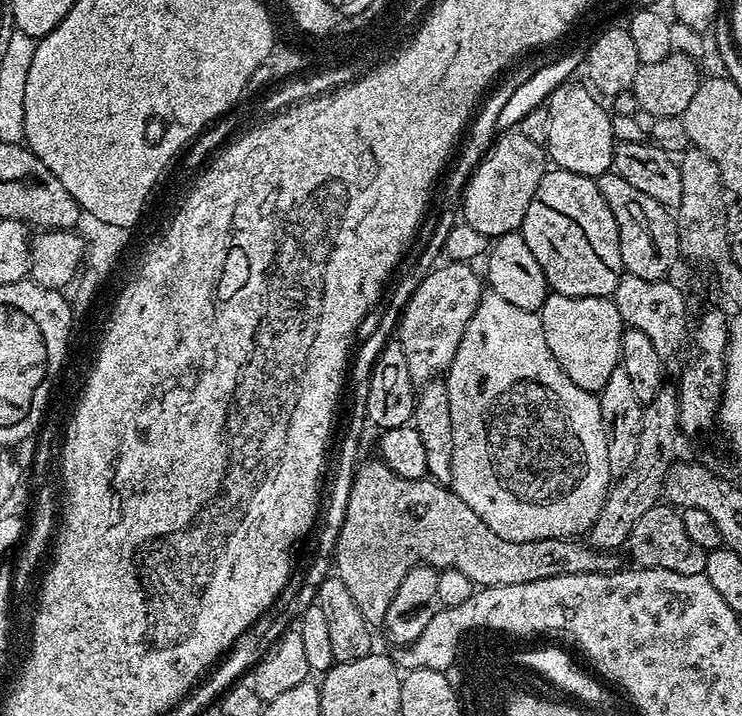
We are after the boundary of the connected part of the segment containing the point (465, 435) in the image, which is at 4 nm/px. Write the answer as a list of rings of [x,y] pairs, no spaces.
[[[489,291],[481,295],[476,309],[468,322],[468,329],[458,342],[453,354],[452,364],[446,373],[446,387],[450,402],[450,430],[452,431],[452,474],[451,491],[473,511],[482,522],[498,536],[510,542],[534,542],[542,538],[576,538],[587,533],[588,528],[598,518],[604,500],[608,497],[610,475],[607,466],[606,429],[598,415],[598,400],[595,395],[570,382],[550,354],[540,333],[540,317],[536,312],[527,312],[516,306],[510,306],[504,298]]]

